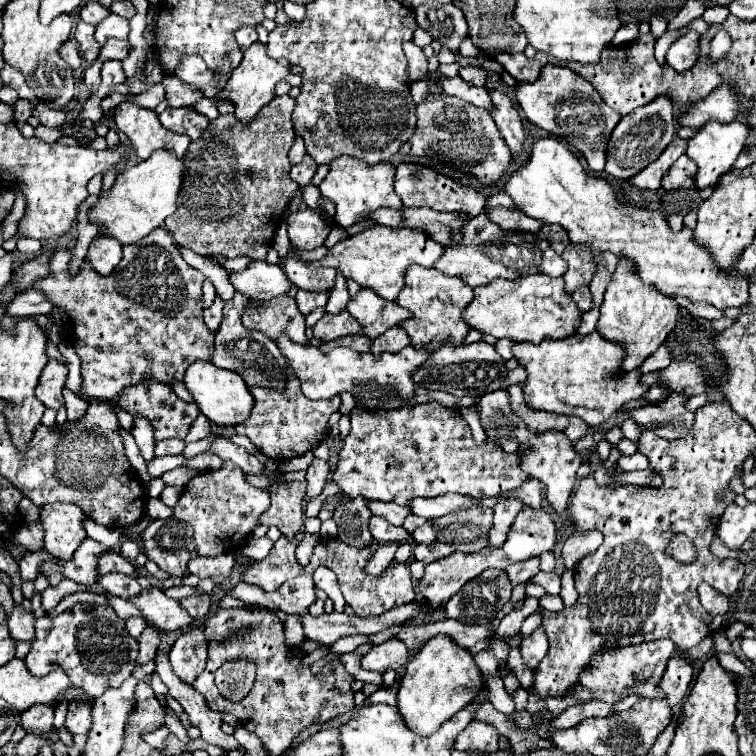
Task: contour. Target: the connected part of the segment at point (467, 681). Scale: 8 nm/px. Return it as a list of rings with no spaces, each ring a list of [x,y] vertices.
[[[437,636],[423,644],[405,668],[405,676],[397,694],[397,710],[403,722],[417,736],[431,736],[443,722],[465,708],[483,688],[481,672],[465,648],[455,646],[447,636]]]

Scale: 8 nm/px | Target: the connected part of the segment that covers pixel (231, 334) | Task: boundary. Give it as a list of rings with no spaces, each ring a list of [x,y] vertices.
[[[235,292],[233,300],[225,304],[223,308],[223,322],[219,332],[215,334],[215,350],[211,356],[211,362],[219,368],[227,368],[237,372],[247,386],[251,384],[267,384],[269,388],[281,388],[281,384],[287,380],[289,376],[289,364],[287,360],[281,356],[277,344],[267,338],[265,334],[257,332],[257,330],[249,330],[241,324],[241,312],[245,310],[245,304],[249,300],[245,300],[245,296],[241,296],[239,292]]]

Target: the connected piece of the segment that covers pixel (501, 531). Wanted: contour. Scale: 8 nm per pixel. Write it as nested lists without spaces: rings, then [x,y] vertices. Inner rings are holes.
[[[503,498],[493,506],[493,524],[487,536],[487,544],[491,548],[501,546],[505,542],[507,532],[521,508],[523,508],[523,502],[519,502],[517,498]]]

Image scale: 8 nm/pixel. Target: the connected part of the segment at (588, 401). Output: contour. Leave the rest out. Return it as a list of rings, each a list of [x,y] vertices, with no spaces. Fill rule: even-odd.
[[[591,332],[587,336],[573,334],[561,340],[545,340],[537,346],[531,342],[517,342],[511,350],[519,366],[527,370],[523,396],[529,408],[565,416],[579,416],[587,426],[593,428],[603,420],[615,416],[625,402],[637,400],[649,390],[639,382],[639,370],[621,374],[619,362],[623,348],[605,340],[597,332]]]

